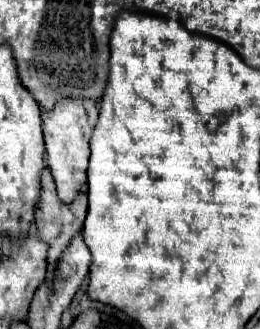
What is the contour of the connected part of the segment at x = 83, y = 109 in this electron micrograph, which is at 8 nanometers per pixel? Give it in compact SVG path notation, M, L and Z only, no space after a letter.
M61 98L51 110L43 110L43 136L47 146L47 166L51 166L57 192L61 200L71 200L79 188L87 184L87 162L89 162L89 138L95 126L99 108L91 98Z

